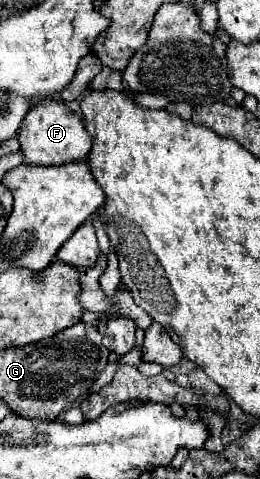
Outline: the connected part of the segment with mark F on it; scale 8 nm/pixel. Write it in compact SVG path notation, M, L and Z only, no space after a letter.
M42 98L34 104L24 122L18 128L18 140L26 162L40 164L40 166L54 166L54 164L68 164L76 160L84 160L92 148L92 140L86 132L84 120L72 112L64 102L54 98Z

